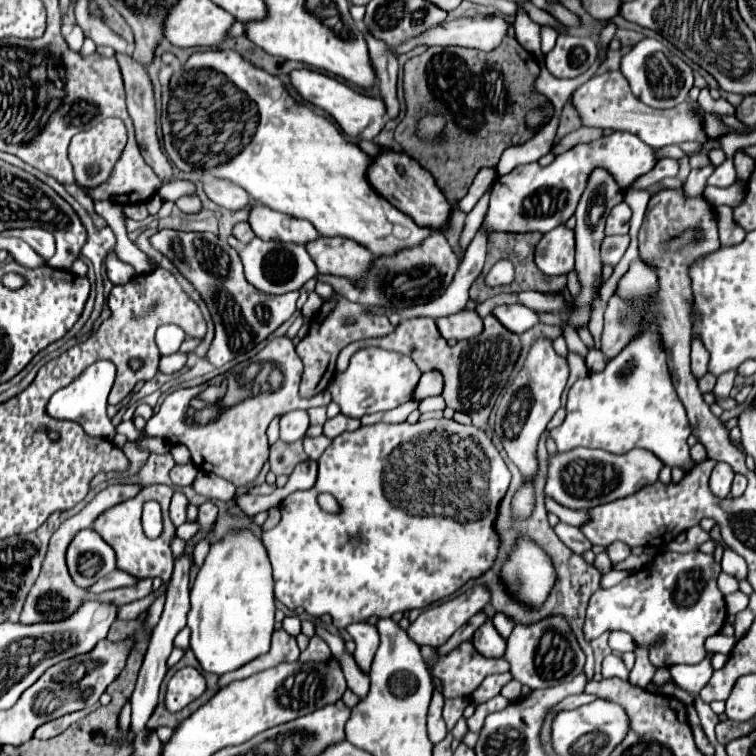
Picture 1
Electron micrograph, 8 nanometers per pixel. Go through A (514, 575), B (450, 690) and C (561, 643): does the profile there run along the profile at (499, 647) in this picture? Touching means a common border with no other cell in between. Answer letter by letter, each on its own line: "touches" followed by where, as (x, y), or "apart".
A: apart
B: touches (481, 654)
C: touches (506, 647)

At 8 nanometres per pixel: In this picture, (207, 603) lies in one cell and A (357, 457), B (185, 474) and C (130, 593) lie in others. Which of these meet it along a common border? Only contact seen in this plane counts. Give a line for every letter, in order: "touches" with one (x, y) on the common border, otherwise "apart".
A: touches (270, 566)
B: apart
C: apart

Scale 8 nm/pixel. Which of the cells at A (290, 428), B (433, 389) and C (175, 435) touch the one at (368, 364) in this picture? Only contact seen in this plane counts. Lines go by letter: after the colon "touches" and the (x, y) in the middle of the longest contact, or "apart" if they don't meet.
A: apart
B: touches (415, 386)
C: touches (330, 393)

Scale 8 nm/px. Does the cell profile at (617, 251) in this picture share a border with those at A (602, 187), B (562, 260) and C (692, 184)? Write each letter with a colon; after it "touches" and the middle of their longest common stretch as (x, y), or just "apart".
A: touches (599, 251)
B: apart
C: apart

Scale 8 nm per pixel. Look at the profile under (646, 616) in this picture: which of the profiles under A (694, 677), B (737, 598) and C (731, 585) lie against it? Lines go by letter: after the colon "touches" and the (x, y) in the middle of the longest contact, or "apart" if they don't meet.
A: touches (689, 664)
B: touches (725, 605)
C: touches (718, 587)

